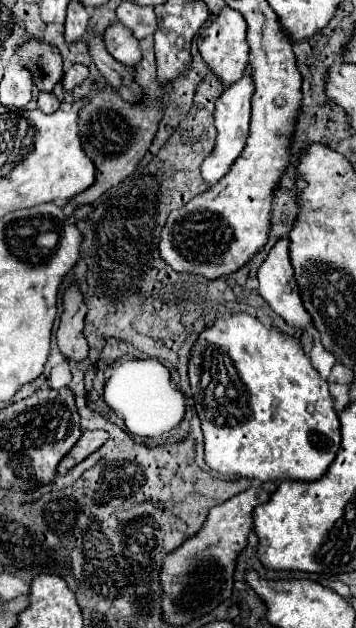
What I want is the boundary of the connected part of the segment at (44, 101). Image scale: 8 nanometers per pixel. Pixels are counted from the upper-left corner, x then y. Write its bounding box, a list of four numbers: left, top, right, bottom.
[37,93,59,113]

